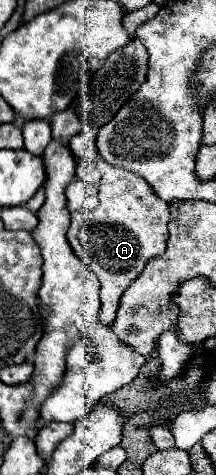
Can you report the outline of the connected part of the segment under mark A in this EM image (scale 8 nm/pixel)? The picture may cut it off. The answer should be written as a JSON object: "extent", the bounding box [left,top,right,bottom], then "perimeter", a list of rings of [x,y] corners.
{"extent":[68,158,170,326],"perimeter":[[[102,158],[96,162],[102,172],[100,178],[100,206],[90,212],[74,212],[72,226],[68,230],[68,242],[76,256],[98,276],[100,280],[100,322],[110,326],[114,322],[120,296],[138,278],[146,262],[160,256],[168,240],[168,220],[170,210],[164,200],[160,200],[150,184],[140,176],[112,166]]]}

